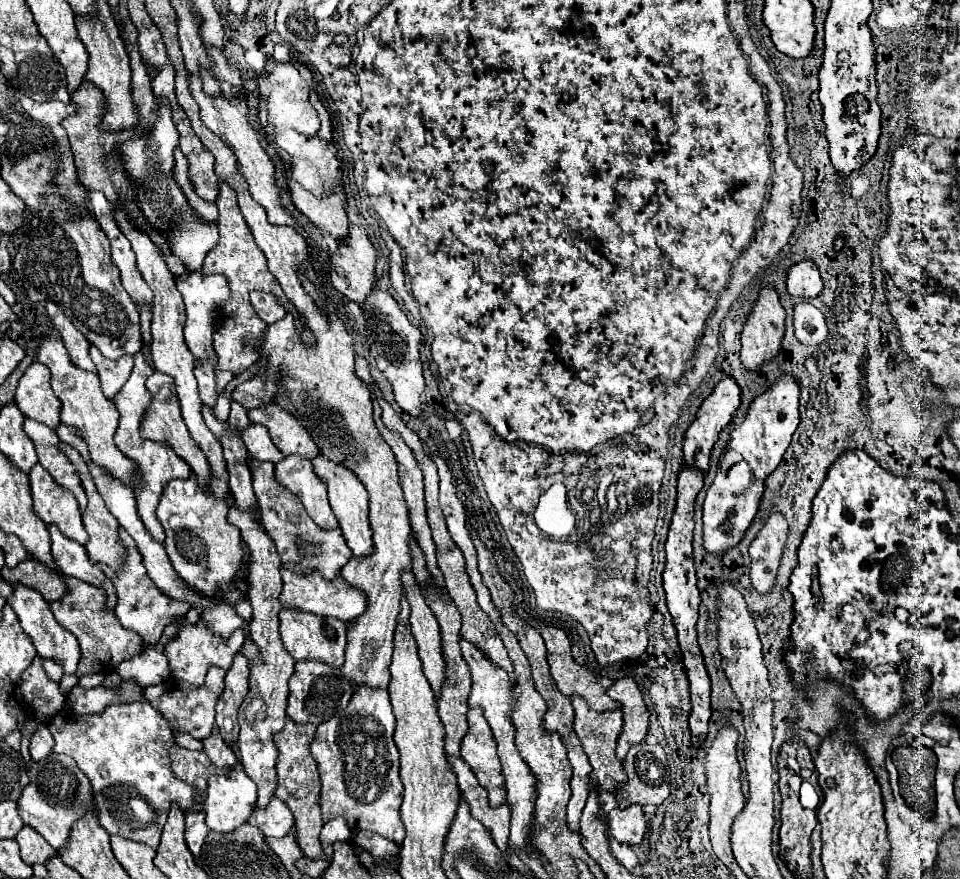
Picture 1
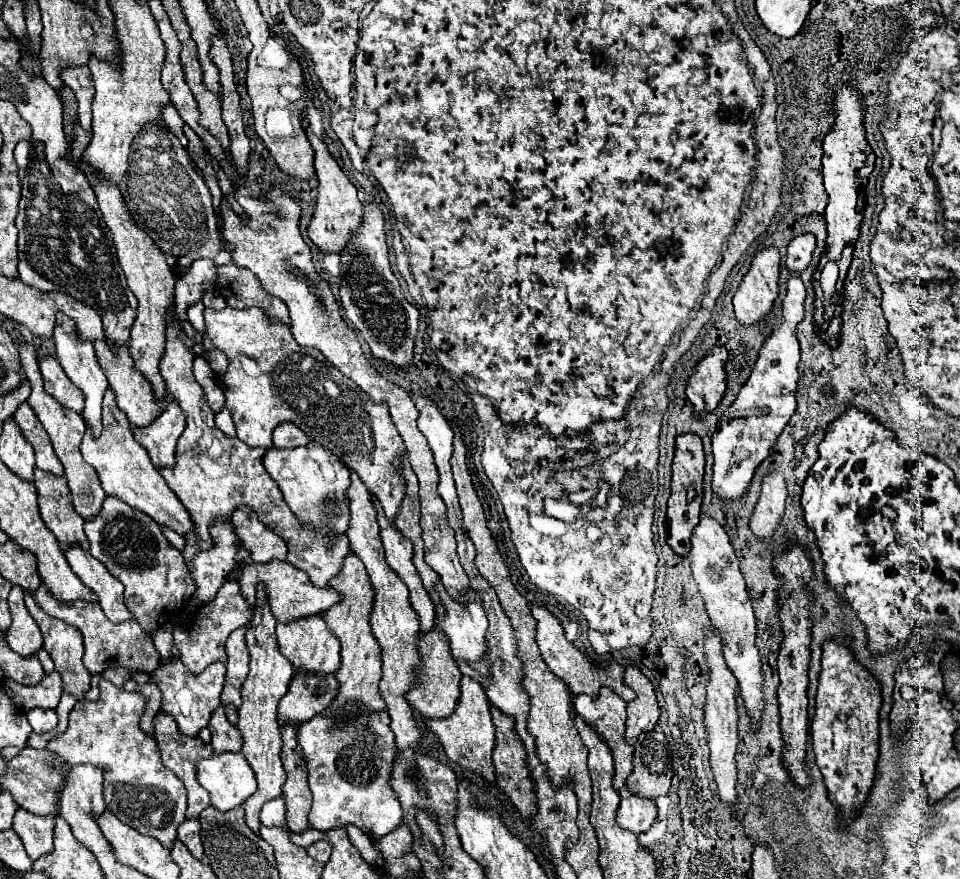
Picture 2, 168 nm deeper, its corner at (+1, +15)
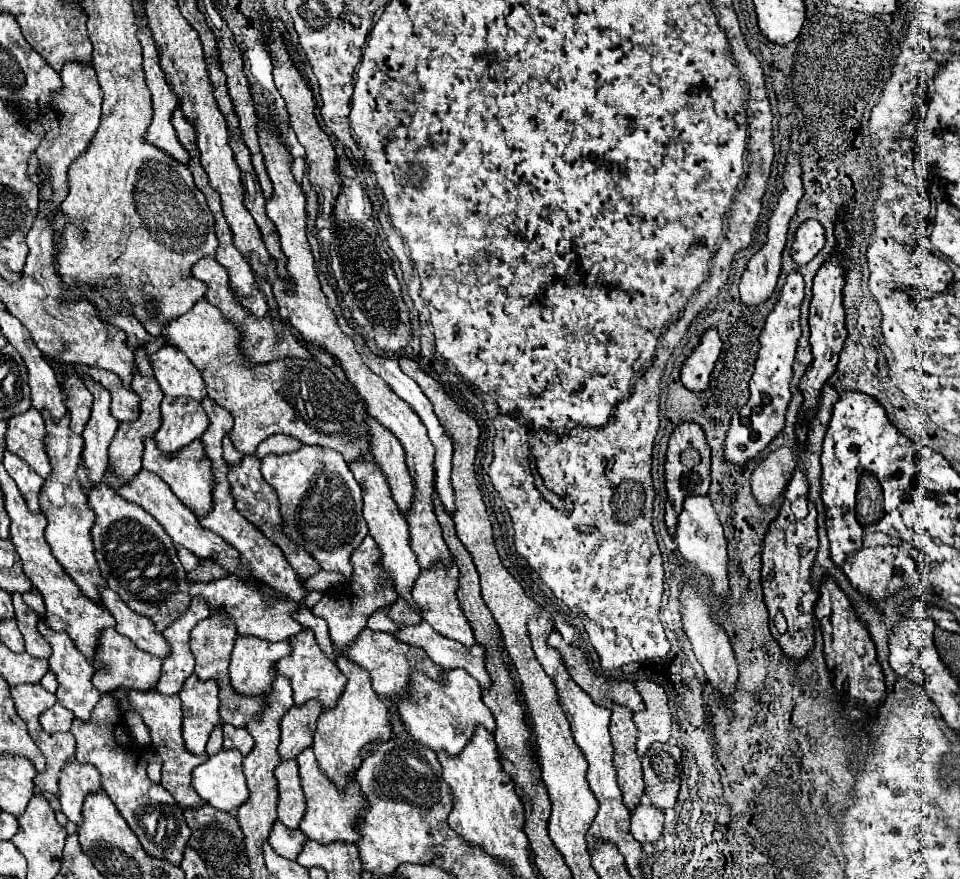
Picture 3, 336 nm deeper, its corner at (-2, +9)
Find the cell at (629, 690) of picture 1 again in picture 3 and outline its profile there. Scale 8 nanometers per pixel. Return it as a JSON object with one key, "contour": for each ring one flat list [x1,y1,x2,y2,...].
{"contour":[[635,681,639,695,643,697,645,709,633,715,637,727,637,753,645,755,653,741,665,743,671,735,671,711,667,705,667,695,661,685,651,681]]}

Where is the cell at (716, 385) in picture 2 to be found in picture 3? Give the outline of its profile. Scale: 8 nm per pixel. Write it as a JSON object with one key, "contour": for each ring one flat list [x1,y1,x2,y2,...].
{"contour":[[709,329,681,369,681,381,689,391,703,393,709,389,709,379,721,355,721,349,723,341,719,339,719,333,715,329]]}

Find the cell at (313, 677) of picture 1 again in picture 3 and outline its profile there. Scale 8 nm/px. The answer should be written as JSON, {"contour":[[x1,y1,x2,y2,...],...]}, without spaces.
{"contour":[[309,699,309,703,293,705,281,719,281,743,279,755,281,759,297,757,305,747,313,743,315,721,323,711,321,701]]}

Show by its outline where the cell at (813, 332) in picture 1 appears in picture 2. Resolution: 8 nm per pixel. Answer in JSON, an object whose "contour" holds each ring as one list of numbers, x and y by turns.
{"contour":[[792,275,788,279,788,293,782,303,782,325,774,329,764,341,748,381,740,389,732,407,722,415,722,421,718,419,716,433,712,435,712,489,722,499,738,499,746,493,754,469,770,455,772,445,796,411,794,391,798,383,798,373,790,373,790,331,796,331,796,325,804,319,804,297,806,287,802,279,798,275]]}

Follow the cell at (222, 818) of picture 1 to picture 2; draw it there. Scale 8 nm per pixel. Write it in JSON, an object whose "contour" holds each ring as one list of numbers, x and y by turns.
{"contour":[[214,753,210,759,198,761,196,779,198,783,210,793,210,801,220,811,230,811,234,807,240,807,254,791,256,791,256,777,250,769,248,761,242,753]]}

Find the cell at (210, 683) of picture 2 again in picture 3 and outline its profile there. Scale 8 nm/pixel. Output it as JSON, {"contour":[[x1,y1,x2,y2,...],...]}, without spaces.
{"contour":[[191,675,179,691,183,709,183,739,189,753,203,755,209,733,221,723,217,681,199,681]]}

